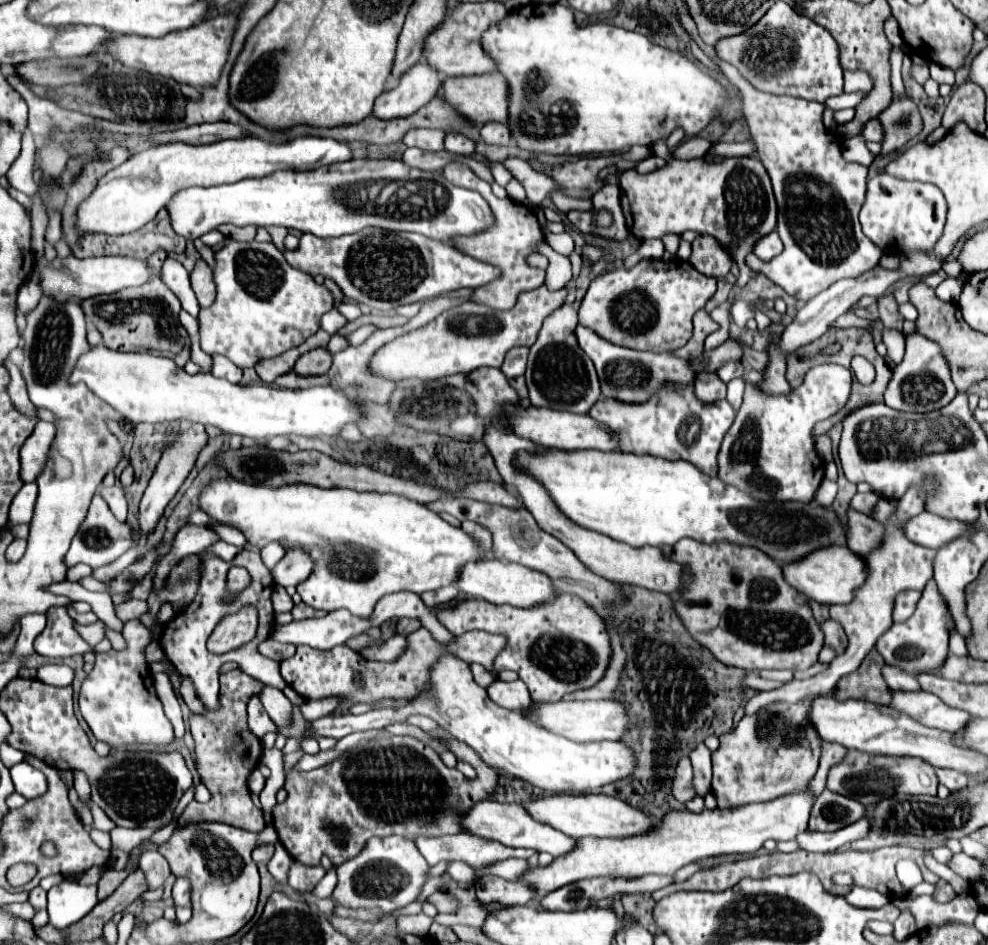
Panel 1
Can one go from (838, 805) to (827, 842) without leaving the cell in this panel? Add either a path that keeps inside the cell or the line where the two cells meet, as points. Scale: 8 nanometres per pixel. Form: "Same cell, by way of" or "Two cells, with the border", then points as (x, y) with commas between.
Two cells, with the border (808, 831), (839, 831), (842, 827), (851, 825), (852, 823), (855, 823), (856, 821), (862, 819), (862, 817), (866, 816)

